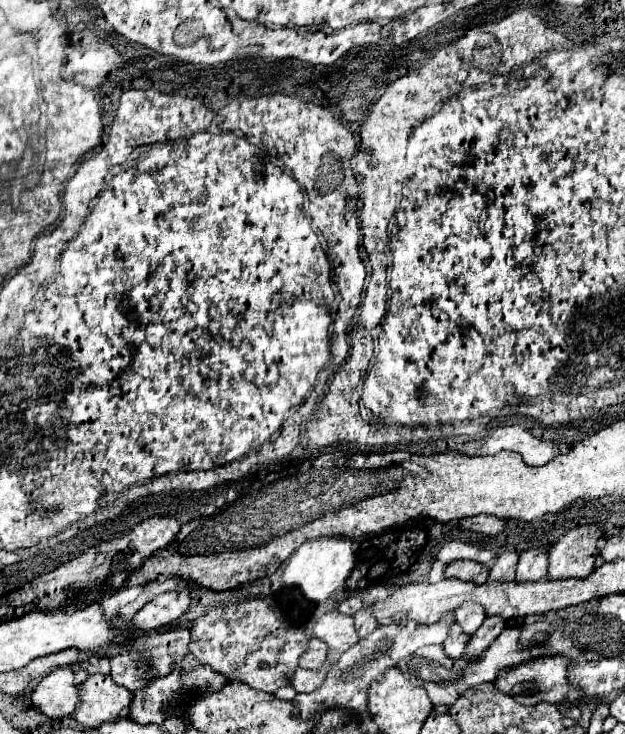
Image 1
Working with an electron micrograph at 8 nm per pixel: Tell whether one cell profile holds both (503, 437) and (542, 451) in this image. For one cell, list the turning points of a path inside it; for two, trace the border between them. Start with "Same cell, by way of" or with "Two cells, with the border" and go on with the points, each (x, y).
Same cell, by way of (512, 442)

